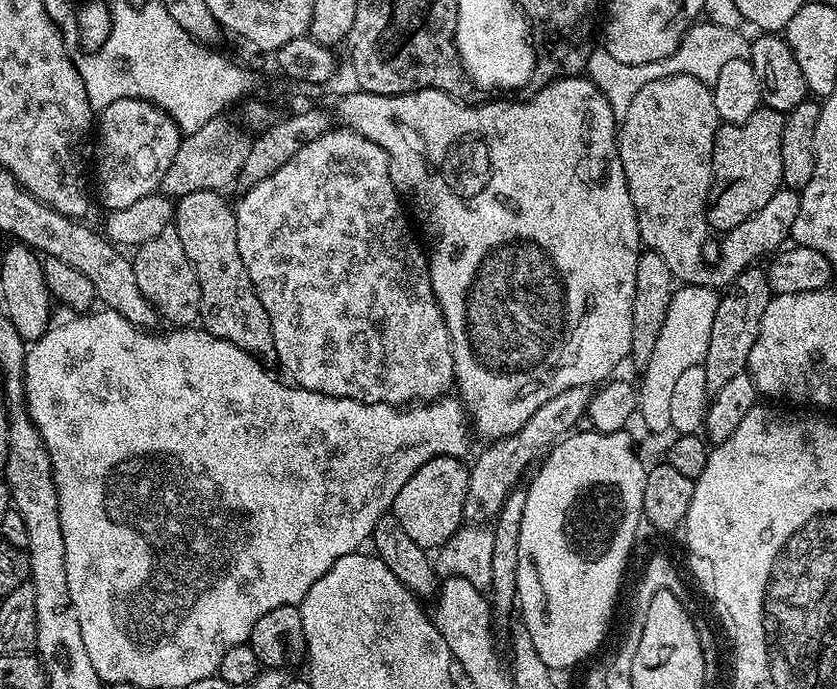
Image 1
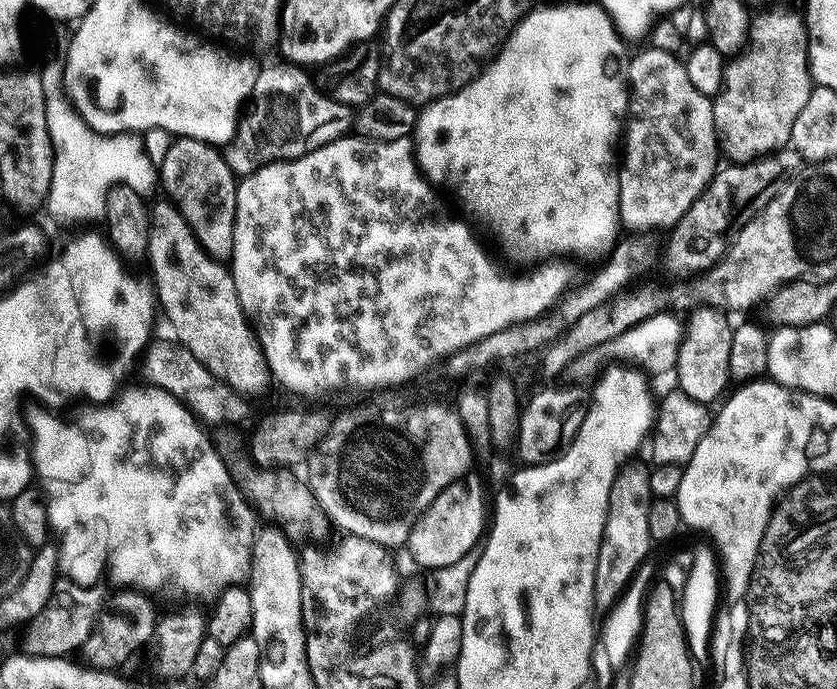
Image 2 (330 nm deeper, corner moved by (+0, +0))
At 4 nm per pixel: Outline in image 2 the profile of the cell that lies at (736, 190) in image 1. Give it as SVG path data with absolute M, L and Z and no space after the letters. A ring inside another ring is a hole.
M766 12L762 16L753 15L750 20L748 29L747 44L743 53L735 58L727 61L724 69L724 87L720 89L720 93L714 97L712 105L712 113L714 114L714 126L716 127L716 138L718 148L721 153L724 152L729 157L729 161L738 164L749 164L752 160L763 160L773 153L779 152L782 148L789 147L792 131L794 130L794 122L798 119L798 113L802 110L802 106L806 106L806 98L810 98L814 81L812 73L808 71L808 30L804 27L803 15L796 14L794 16L790 12Z

